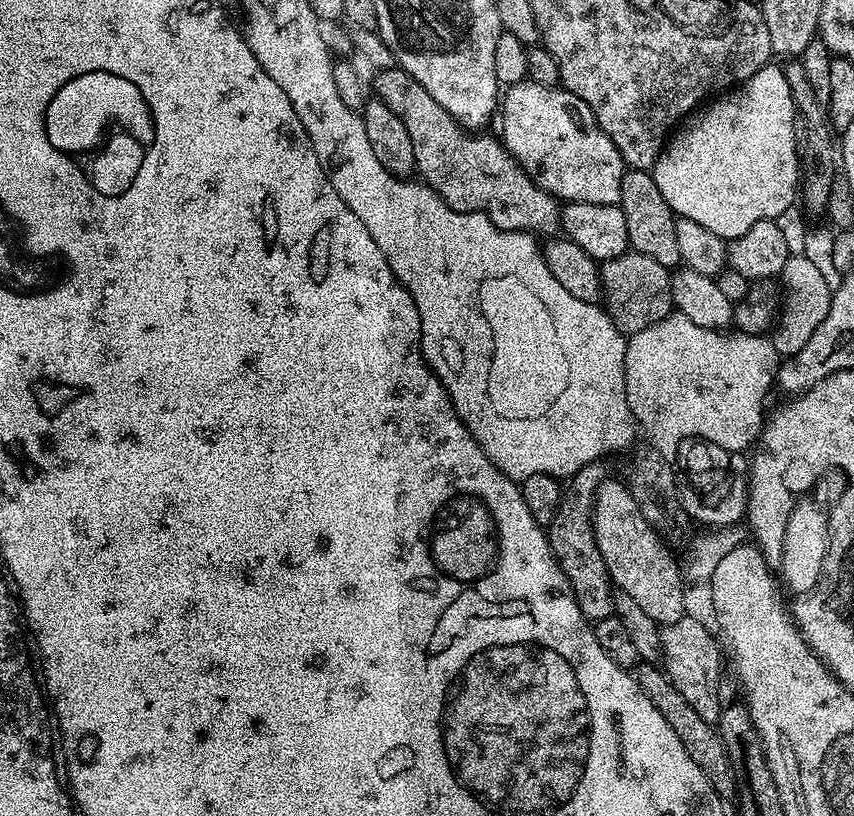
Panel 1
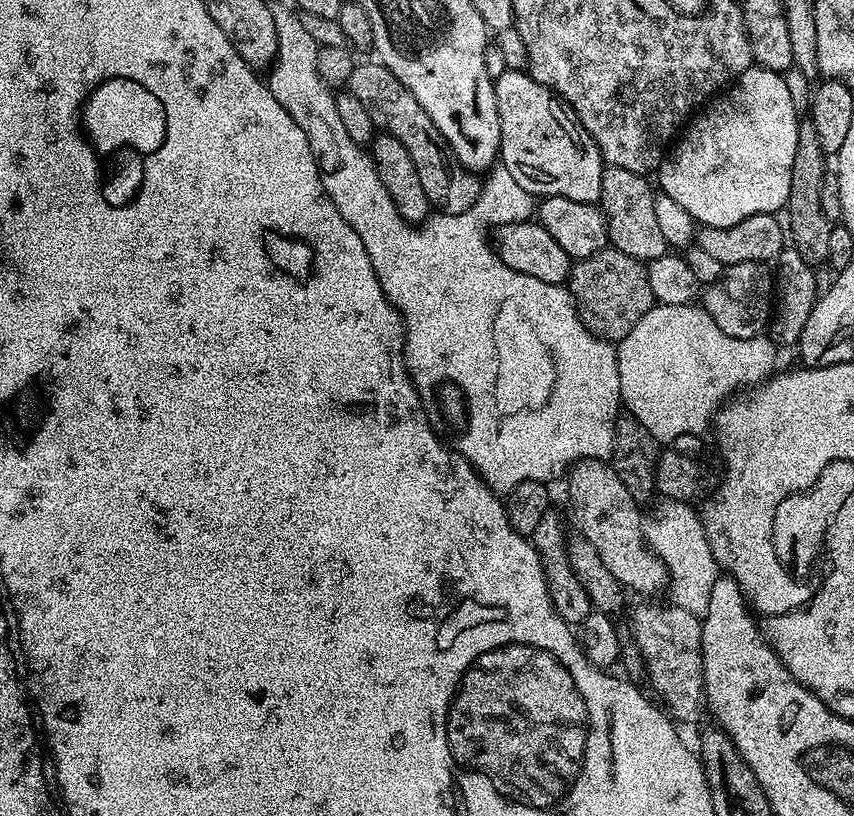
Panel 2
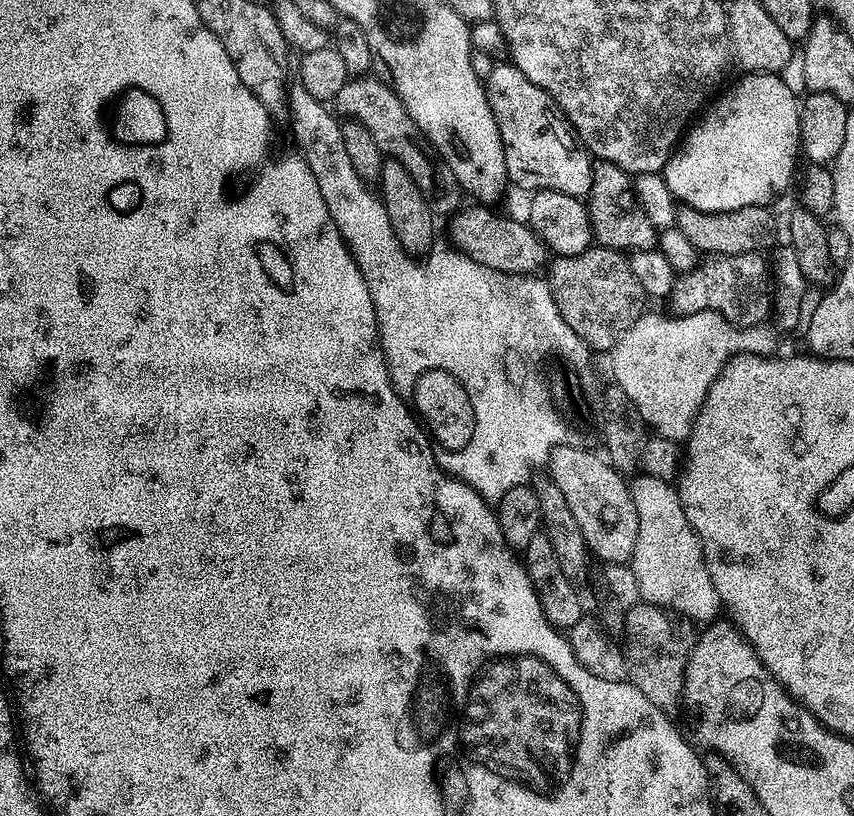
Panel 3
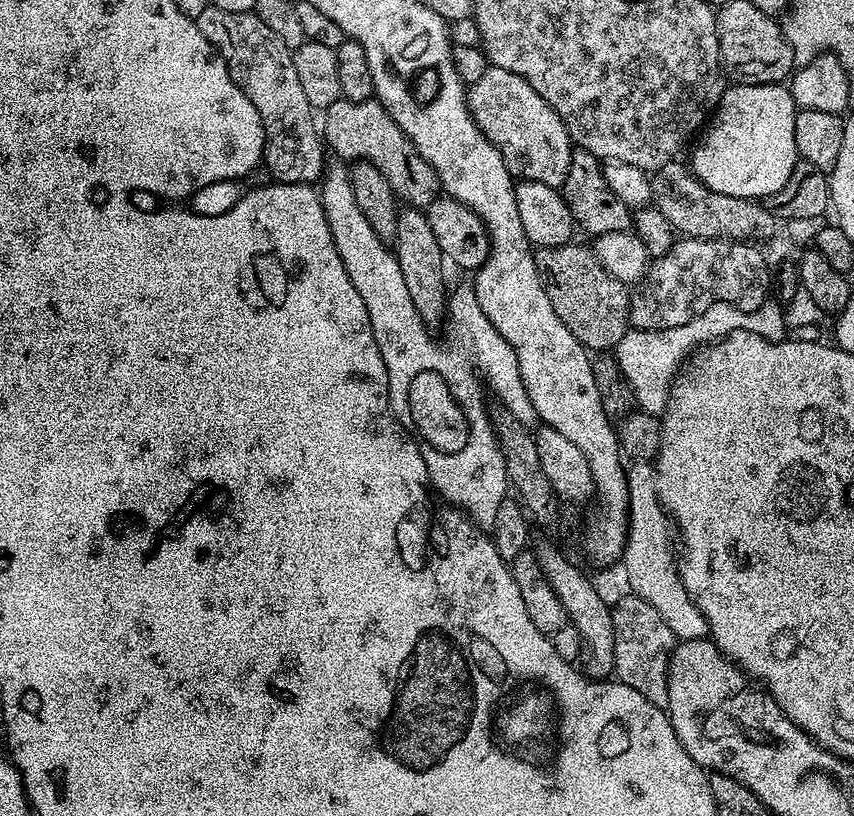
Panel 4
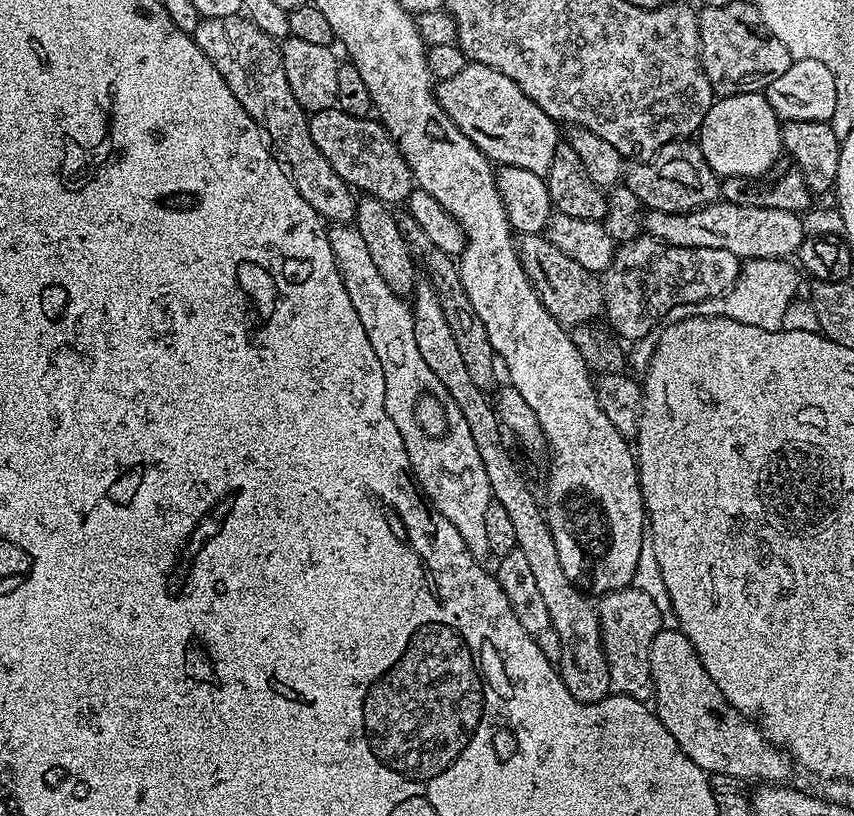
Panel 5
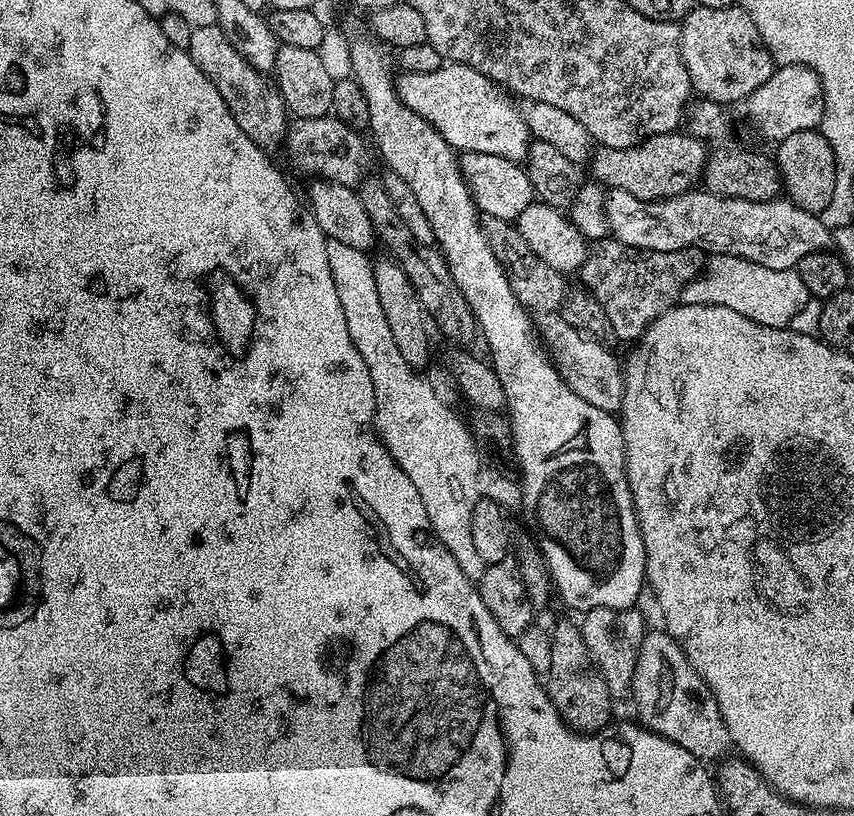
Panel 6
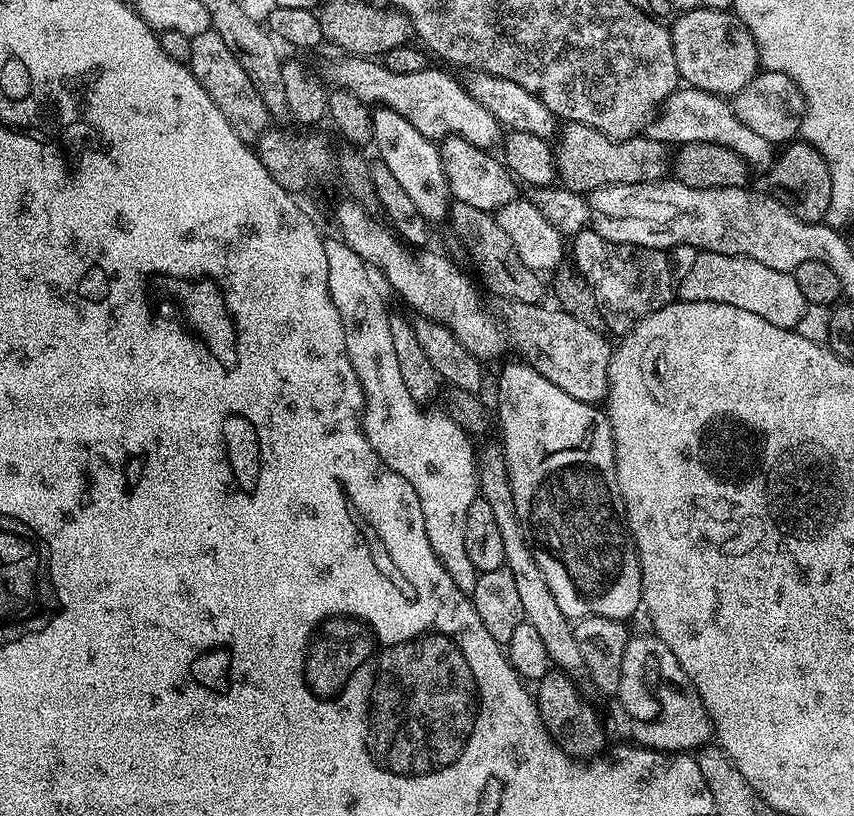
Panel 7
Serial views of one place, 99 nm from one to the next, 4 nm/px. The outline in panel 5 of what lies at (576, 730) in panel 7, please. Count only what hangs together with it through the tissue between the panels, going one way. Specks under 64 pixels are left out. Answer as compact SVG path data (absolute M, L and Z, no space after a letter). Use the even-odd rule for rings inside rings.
M427 278L421 279L413 290L410 309L414 322L414 342L418 342L418 350L426 361L426 366L434 370L442 386L446 386L450 398L454 398L454 406L462 410L466 426L470 426L474 446L478 446L482 466L486 466L486 478L490 478L493 501L506 506L506 515L514 526L516 547L522 550L522 555L528 561L538 590L546 601L552 628L562 640L558 671L566 690L570 690L574 698L585 702L606 698L612 692L612 683L610 666L606 666L606 654L600 645L600 619L596 613L596 604L588 601L591 599L572 584L570 578L566 578L566 570L562 570L562 562L558 562L558 550L554 547L548 520L544 516L543 507L538 503L538 496L528 489L523 474L516 469L511 454L504 449L504 444L500 441L502 425L496 416L493 401L485 389L474 386L470 373L466 371L466 362L462 362L462 353L454 342L454 334L442 315L442 305L438 302L434 286Z

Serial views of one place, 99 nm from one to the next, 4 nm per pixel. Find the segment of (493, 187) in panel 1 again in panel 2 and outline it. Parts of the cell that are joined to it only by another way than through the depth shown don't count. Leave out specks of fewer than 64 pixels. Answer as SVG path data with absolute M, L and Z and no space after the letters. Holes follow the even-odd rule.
M357 63L356 69L350 74L346 88L354 94L354 98L358 98L358 102L362 102L362 107L369 112L370 118L381 133L398 138L398 142L402 142L402 146L410 150L410 158L414 158L414 166L418 166L418 178L422 178L422 190L426 190L428 203L437 213L445 212L457 216L475 206L476 200L482 195L481 177L471 172L469 168L462 167L456 155L450 150L446 138L438 134L438 126L430 122L430 114L426 114L426 110L418 106L418 98L414 98L414 94L410 94L410 90L406 90L406 86L402 86L402 82L398 82L398 78L394 78L394 74L390 74L390 70L386 70L384 64Z

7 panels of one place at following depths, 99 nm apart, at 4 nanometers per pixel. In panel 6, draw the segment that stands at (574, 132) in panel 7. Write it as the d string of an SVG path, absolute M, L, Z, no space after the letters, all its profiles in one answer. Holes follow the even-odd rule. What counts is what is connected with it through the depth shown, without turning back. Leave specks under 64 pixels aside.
M684 130L651 136L629 148L597 147L590 157L590 169L605 189L634 194L643 200L668 200L691 192L701 183L709 149L699 136Z

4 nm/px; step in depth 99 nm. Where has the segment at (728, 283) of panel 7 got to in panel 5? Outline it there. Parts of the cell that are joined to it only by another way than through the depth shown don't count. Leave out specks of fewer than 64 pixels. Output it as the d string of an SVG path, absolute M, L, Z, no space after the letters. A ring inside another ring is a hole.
M774 258L743 261L740 265L740 277L736 279L734 286L722 296L695 304L695 315L729 316L731 320L746 322L746 326L758 326L771 332L781 331L786 308L797 299L799 292L796 291L800 288L801 273L795 263L788 263L792 262Z

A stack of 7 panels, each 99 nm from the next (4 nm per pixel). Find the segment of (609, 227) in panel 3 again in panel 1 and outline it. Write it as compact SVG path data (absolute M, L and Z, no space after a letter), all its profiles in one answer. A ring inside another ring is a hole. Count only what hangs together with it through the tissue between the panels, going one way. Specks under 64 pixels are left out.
M625 171L622 178L619 205L626 218L626 234L631 251L641 252L654 258L654 262L658 262L663 268L675 269L680 264L678 238L674 235L677 217L666 202L666 198L662 198L651 171Z

